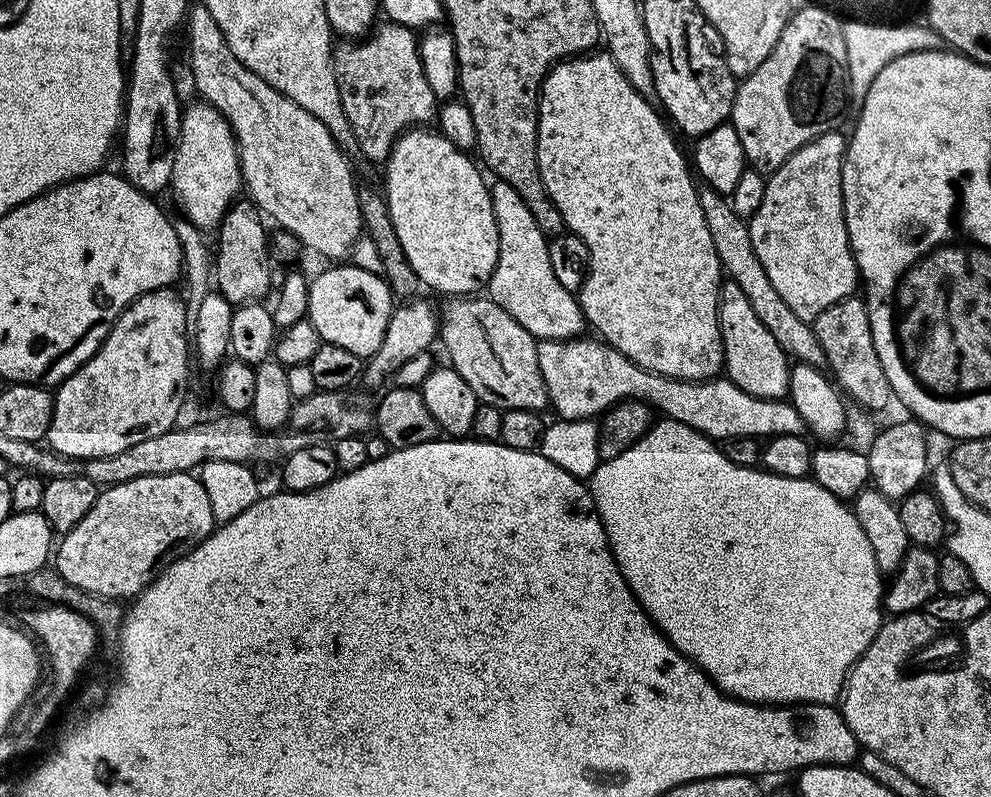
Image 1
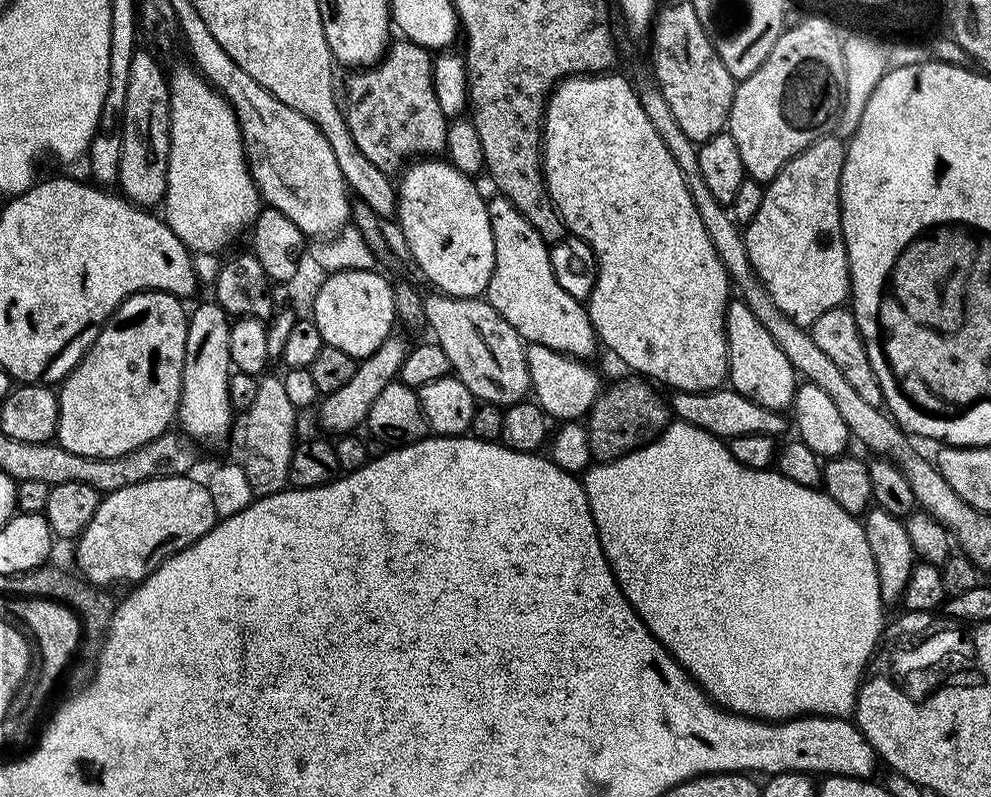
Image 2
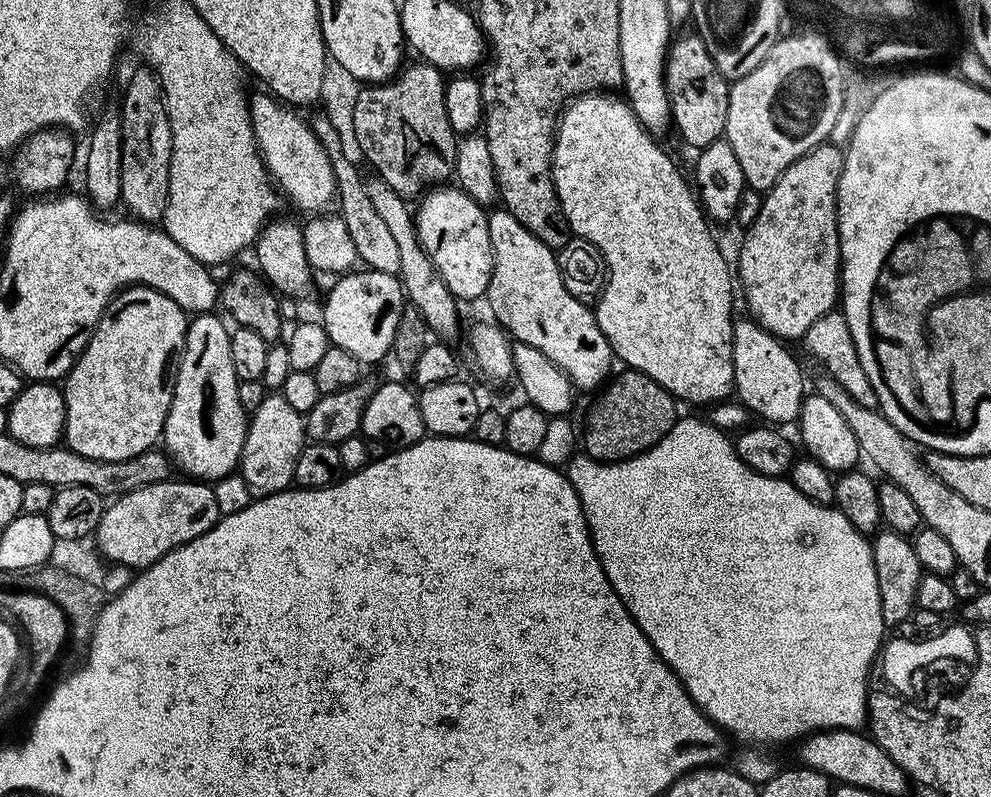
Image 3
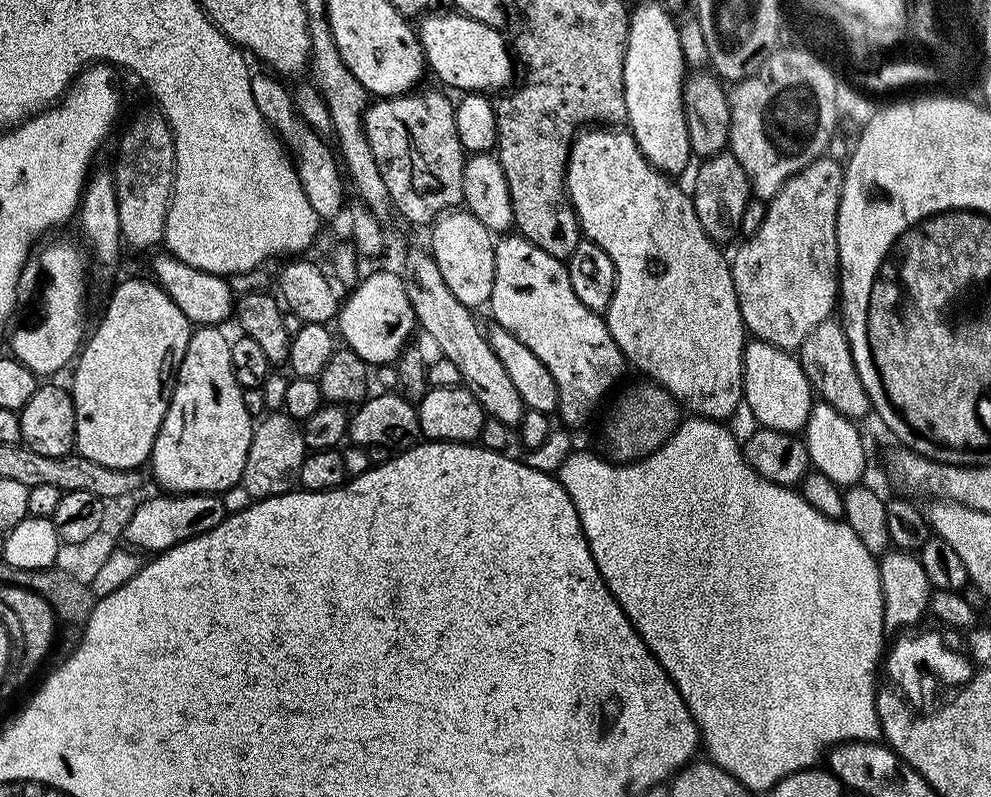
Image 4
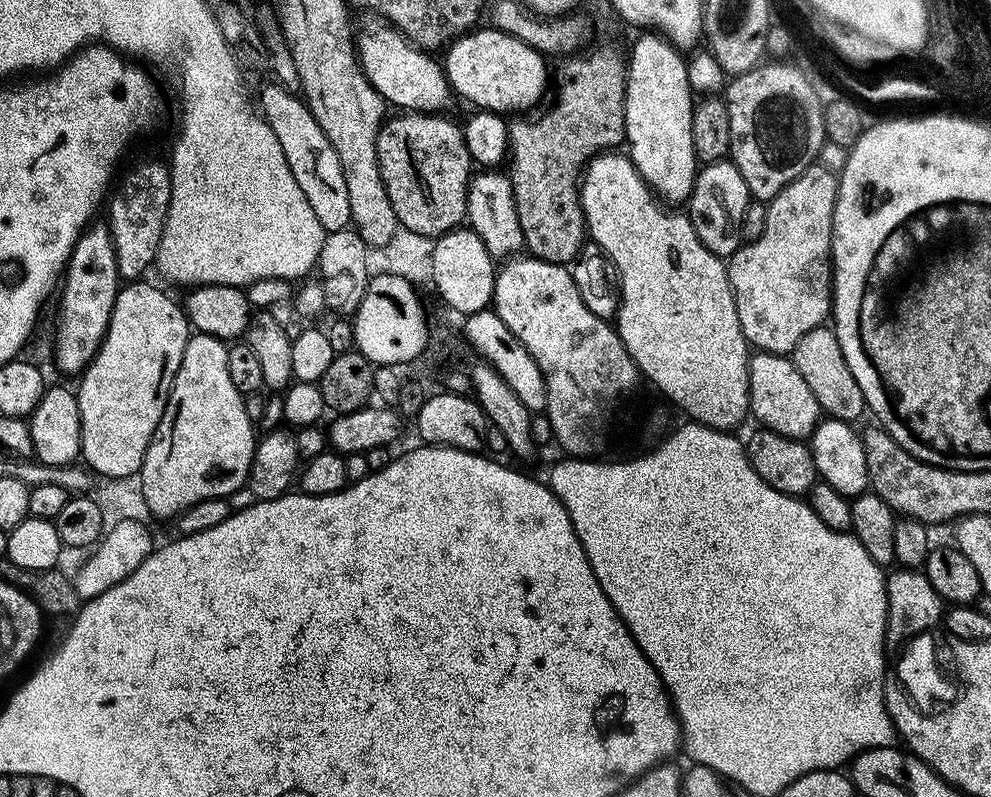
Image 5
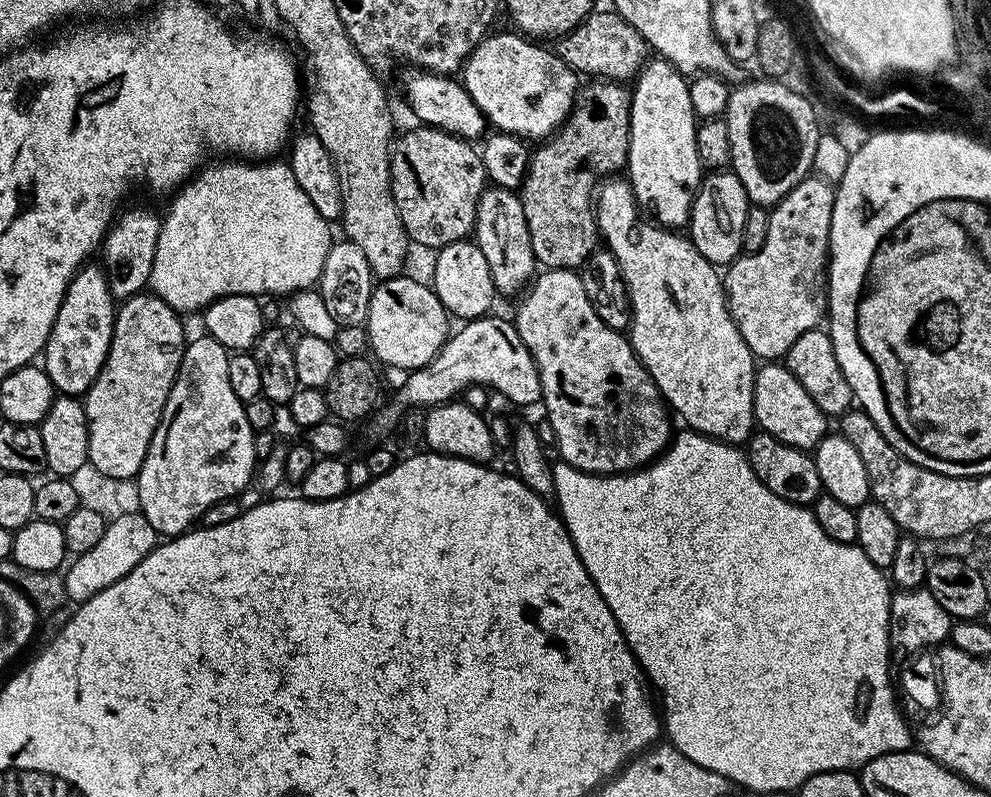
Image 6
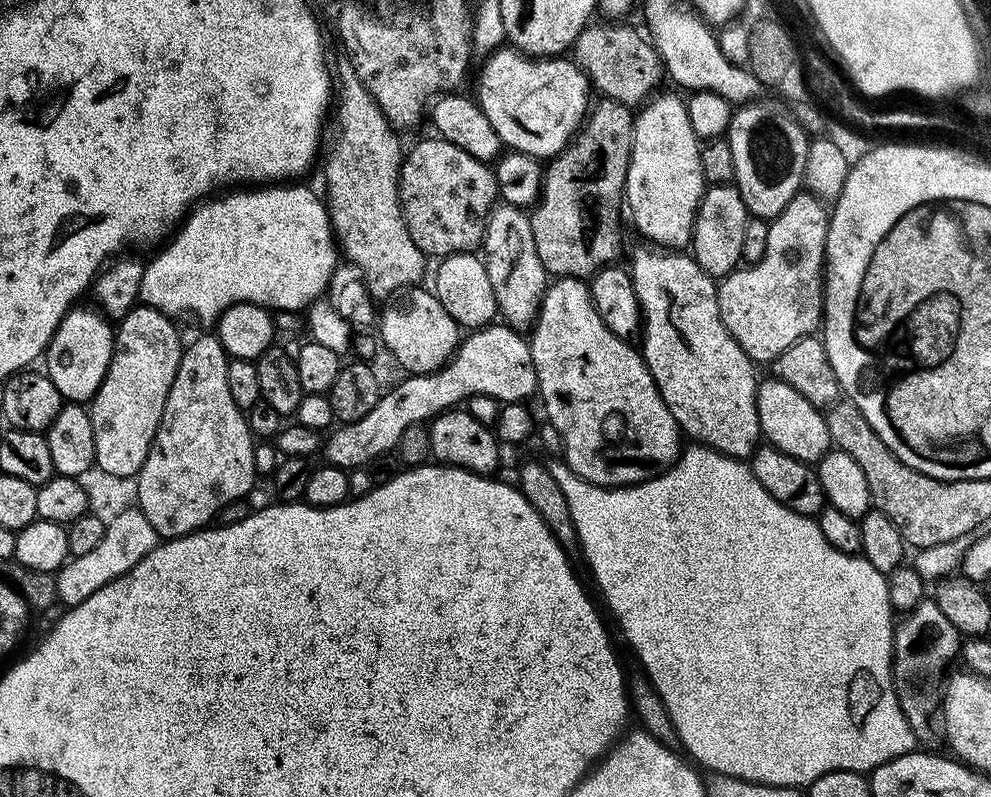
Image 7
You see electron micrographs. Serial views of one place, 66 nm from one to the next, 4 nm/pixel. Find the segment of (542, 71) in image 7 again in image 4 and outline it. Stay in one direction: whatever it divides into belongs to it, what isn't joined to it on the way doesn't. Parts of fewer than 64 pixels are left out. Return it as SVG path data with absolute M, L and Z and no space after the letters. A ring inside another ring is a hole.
M448 10L445 16L432 15L436 14L425 15L419 21L418 35L427 67L431 75L433 72L445 84L445 89L461 88L460 92L464 94L496 94L513 83L514 56L509 41L508 44L504 41L505 33L501 29L461 16L455 10Z

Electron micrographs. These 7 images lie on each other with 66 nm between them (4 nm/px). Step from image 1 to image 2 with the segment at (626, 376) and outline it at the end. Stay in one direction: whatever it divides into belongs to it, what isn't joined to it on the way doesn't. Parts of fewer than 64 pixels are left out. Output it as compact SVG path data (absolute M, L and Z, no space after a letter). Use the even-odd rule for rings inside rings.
M528 344L524 352L526 366L529 367L530 392L535 403L539 404L553 421L576 422L587 417L592 404L602 391L599 374L594 369L587 368L583 359L566 356L541 344ZM731 386L715 388L712 392L673 391L671 395L671 411L679 419L686 421L690 426L698 426L725 442L742 434L766 434L780 438L783 437L783 432L790 428L789 417L784 412L758 406L758 402L750 402L750 398L738 394Z

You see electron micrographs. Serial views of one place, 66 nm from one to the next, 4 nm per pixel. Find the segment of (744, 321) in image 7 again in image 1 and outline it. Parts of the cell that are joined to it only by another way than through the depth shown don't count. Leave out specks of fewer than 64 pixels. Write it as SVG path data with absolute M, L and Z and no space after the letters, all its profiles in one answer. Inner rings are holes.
M840 130L815 136L811 142L790 154L778 171L767 177L768 185L762 197L762 206L758 206L752 219L747 221L754 254L758 254L762 270L766 270L766 278L770 278L774 290L778 290L782 302L786 302L786 306L790 306L798 318L809 322L816 320L822 310L834 306L834 302L842 302L847 296L853 295L861 283L844 217L842 170L846 153L848 140Z

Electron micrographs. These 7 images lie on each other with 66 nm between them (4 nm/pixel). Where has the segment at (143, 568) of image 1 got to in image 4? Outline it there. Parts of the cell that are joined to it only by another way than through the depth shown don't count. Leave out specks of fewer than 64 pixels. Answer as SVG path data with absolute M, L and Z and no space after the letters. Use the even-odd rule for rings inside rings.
M215 492L159 495L152 496L149 500L141 499L123 527L123 539L128 539L127 543L141 553L159 554L173 548L175 544L181 544L183 540L206 534L223 522L226 515L221 497Z

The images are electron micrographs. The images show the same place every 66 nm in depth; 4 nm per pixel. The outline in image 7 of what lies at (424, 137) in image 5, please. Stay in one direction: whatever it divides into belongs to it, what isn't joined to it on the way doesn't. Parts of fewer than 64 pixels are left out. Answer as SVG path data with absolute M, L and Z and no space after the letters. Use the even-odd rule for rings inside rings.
M439 138L420 140L409 152L407 149L400 166L400 209L404 211L404 221L410 230L410 238L414 238L414 246L418 246L425 257L443 258L456 252L475 253L483 245L488 216L497 203L496 174L485 161L470 158L466 150Z

